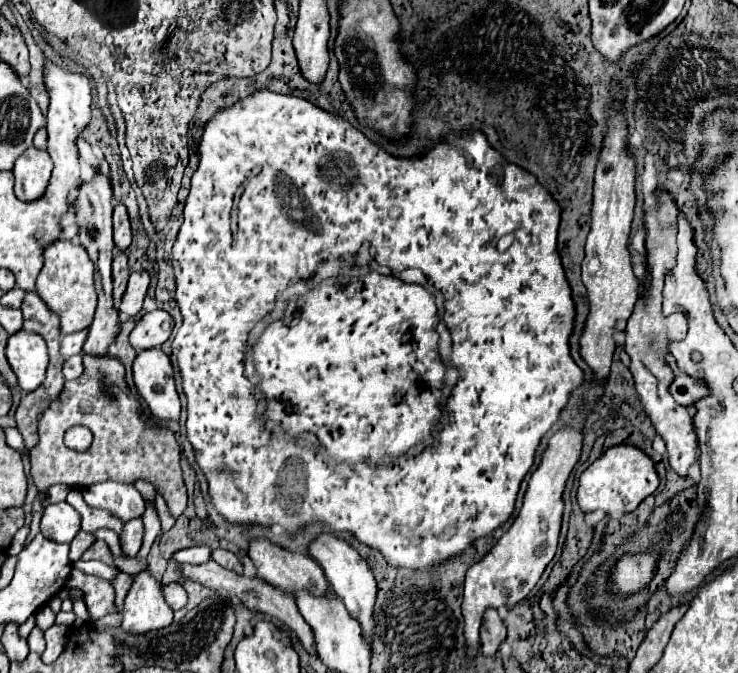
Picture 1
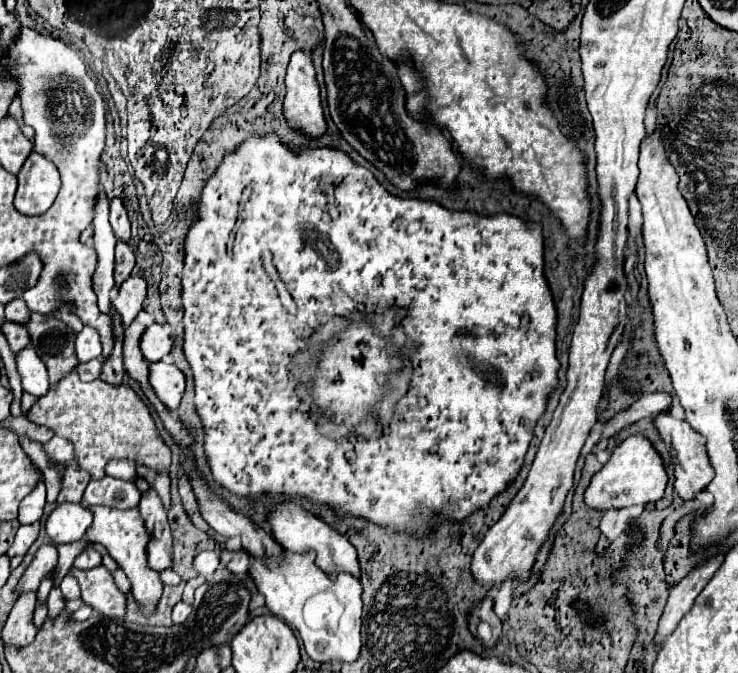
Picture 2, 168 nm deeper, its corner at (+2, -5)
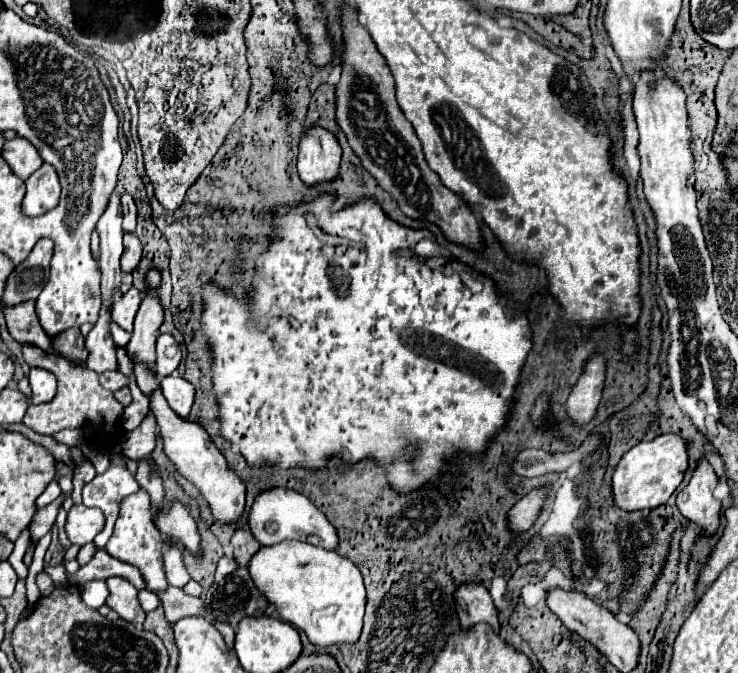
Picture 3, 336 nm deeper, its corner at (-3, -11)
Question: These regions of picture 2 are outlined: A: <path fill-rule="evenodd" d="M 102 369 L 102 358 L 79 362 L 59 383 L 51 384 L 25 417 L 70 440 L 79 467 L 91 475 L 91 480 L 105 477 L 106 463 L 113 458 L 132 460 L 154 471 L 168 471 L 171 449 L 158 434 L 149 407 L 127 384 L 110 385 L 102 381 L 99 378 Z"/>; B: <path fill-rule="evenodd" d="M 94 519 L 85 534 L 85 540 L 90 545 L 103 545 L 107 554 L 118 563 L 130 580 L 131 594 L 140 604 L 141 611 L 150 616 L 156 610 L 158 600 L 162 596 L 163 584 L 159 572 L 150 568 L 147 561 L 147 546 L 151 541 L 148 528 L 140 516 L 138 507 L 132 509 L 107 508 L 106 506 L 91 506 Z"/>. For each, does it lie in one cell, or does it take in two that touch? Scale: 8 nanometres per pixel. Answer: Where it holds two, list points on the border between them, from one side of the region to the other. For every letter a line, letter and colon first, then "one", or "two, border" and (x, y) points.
A: two, border (75, 369), (77, 375), (84, 381), (98, 378)
B: one

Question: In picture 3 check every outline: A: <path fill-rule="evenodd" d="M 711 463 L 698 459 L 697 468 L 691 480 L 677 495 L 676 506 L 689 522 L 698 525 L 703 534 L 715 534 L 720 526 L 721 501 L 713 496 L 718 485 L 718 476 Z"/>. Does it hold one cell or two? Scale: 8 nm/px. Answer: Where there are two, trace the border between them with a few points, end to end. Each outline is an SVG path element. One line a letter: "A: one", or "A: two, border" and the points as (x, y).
A: one

